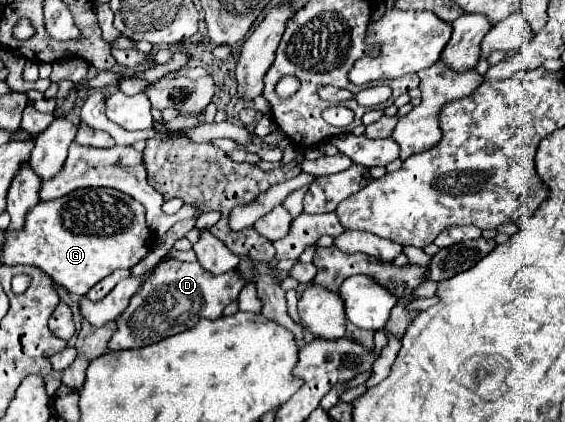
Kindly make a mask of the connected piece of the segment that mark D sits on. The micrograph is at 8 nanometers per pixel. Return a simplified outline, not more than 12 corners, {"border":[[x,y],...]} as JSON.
{"border":[[163,262],[131,298],[111,350],[215,320],[247,282]]}

